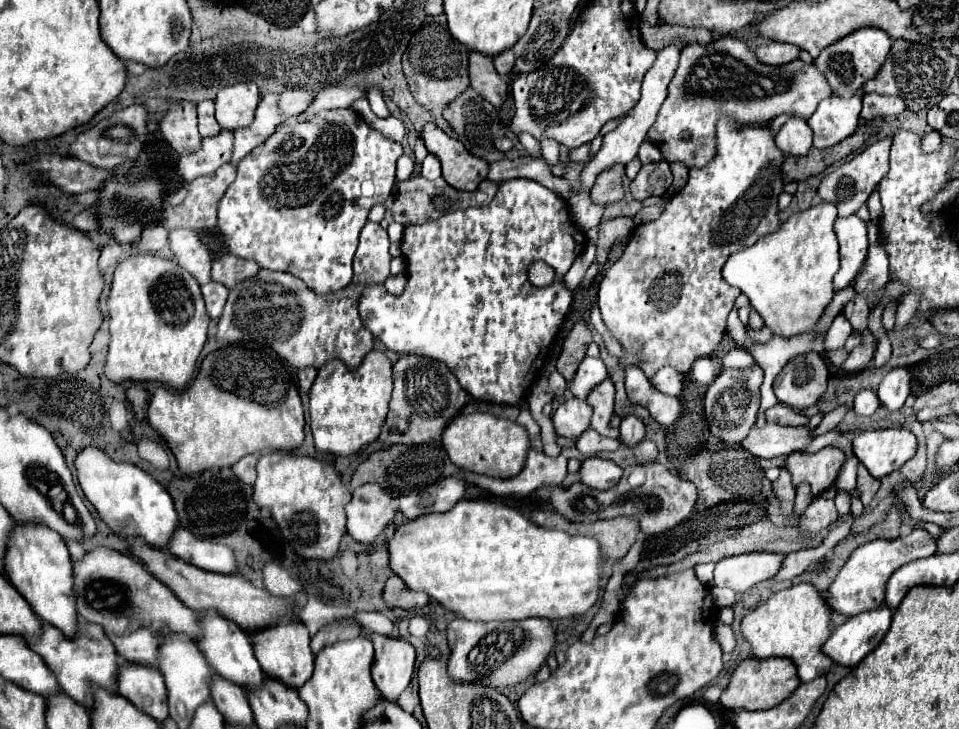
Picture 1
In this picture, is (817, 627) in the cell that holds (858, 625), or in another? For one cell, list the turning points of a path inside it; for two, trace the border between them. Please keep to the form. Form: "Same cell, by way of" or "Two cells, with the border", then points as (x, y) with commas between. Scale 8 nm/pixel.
Two cells, with the border (832, 629), (831, 637), (823, 644), (822, 649), (827, 656), (833, 659), (834, 663)

